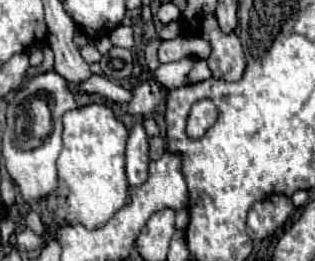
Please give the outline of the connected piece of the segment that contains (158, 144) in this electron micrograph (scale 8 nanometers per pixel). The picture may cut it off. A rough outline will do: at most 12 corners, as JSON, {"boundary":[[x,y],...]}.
{"boundary":[[161,136],[149,138],[151,160],[163,156],[167,146]]}

